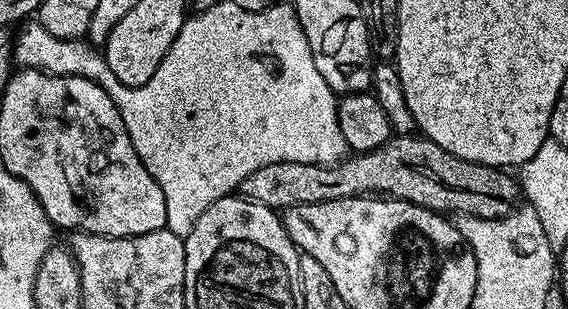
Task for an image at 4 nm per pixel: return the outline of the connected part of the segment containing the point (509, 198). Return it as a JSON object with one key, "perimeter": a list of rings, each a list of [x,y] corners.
{"perimeter":[[[393,135],[381,148],[346,156],[336,165],[267,163],[241,181],[239,193],[274,211],[354,195],[388,195],[442,215],[495,219],[507,216],[519,201],[518,178],[509,173],[495,165],[459,159],[424,135]]]}

